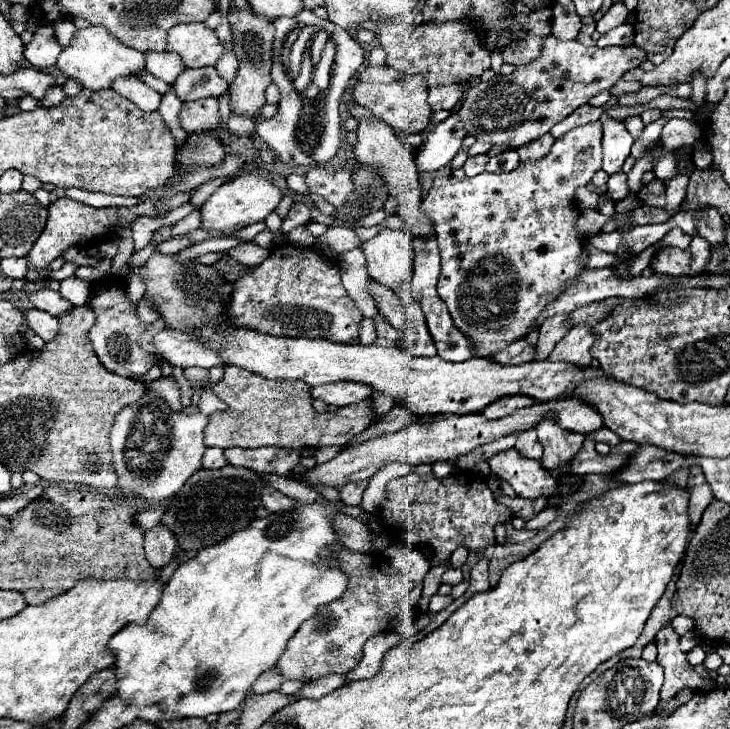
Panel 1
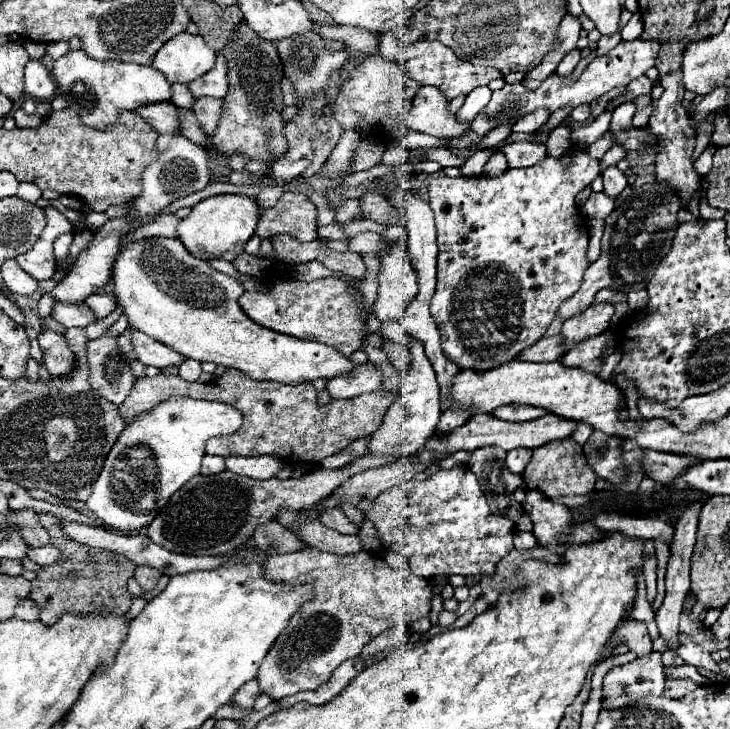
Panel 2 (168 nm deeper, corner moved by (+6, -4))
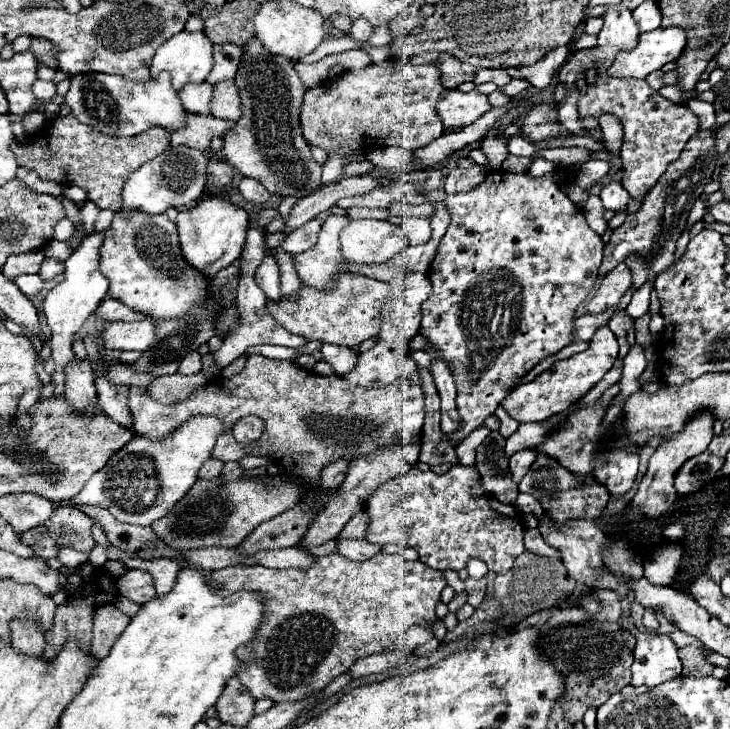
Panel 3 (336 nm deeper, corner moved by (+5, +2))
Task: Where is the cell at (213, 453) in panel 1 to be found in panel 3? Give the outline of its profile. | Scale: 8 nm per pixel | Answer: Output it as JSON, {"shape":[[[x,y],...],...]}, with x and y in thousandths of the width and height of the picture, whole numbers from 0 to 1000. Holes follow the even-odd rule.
{"shape":[[[285,628],[285,631],[277,636],[277,642],[274,642],[274,647],[271,647],[271,656],[296,656],[296,653],[301,653],[304,639],[307,639],[304,631],[299,631],[299,628]]]}

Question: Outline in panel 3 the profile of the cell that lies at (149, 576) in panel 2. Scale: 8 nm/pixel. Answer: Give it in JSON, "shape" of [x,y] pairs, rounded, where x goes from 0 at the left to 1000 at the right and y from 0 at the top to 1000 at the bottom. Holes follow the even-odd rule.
{"shape":[[[181,782],[167,787],[162,793],[162,809],[167,809],[167,818],[186,829],[200,829],[205,820],[214,818],[208,787],[197,782]]]}

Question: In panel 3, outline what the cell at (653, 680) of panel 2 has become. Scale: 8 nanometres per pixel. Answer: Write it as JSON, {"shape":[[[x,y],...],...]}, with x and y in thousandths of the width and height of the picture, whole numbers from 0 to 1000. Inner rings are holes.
{"shape":[[[874,870],[868,889],[863,941],[901,941],[921,930],[929,930],[934,911],[929,889],[915,872],[904,870]]]}

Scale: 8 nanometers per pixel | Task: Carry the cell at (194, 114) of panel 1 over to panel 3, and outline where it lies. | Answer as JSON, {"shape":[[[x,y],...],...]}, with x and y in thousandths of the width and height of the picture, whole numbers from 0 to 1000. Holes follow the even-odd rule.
{"shape":[[[321,110],[299,112],[288,137],[288,156],[304,165],[326,165],[329,156],[329,132]]]}

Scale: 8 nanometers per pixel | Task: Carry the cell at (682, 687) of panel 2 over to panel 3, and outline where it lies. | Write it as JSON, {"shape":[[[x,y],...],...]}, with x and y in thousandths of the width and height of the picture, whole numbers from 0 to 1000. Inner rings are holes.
{"shape":[[[937,889],[932,892],[932,908],[934,908],[934,927],[942,930],[962,930],[962,927],[973,927],[978,914],[967,908],[967,892],[959,889]]]}

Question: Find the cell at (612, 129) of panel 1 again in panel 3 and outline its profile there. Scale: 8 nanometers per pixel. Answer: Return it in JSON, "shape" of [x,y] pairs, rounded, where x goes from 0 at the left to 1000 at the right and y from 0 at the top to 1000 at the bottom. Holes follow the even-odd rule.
{"shape":[[[833,250],[833,252],[825,258],[822,272],[825,272],[827,285],[847,291],[847,288],[858,285],[858,280],[860,280],[860,274],[863,274],[863,266],[858,263],[858,258],[855,258],[849,250]]]}

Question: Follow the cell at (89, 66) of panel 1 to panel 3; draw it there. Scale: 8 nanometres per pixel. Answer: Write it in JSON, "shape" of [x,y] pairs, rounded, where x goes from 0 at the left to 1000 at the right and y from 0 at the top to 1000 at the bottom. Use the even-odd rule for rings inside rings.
{"shape":[[[142,99],[99,102],[90,143],[112,170],[121,170],[134,181],[151,187],[186,187],[205,173],[222,173],[236,181],[252,173],[255,159],[244,126],[233,115],[233,99],[219,99],[216,107],[203,107],[192,112],[175,110],[164,102]]]}

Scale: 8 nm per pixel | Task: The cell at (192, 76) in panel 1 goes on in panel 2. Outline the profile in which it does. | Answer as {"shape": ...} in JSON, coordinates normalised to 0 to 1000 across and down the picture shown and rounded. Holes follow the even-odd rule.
{"shape":[[[297,74],[295,93],[286,96],[281,104],[270,107],[267,112],[256,115],[262,129],[267,134],[275,132],[292,132],[292,134],[305,134],[311,129],[311,82],[305,74]]]}

